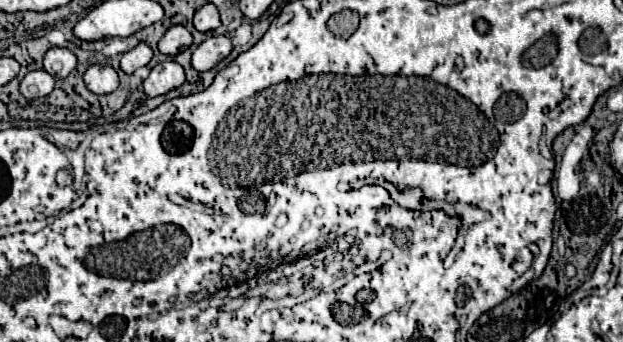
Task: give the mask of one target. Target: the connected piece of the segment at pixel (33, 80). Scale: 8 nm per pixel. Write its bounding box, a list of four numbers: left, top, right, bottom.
[20,71,54,99]

